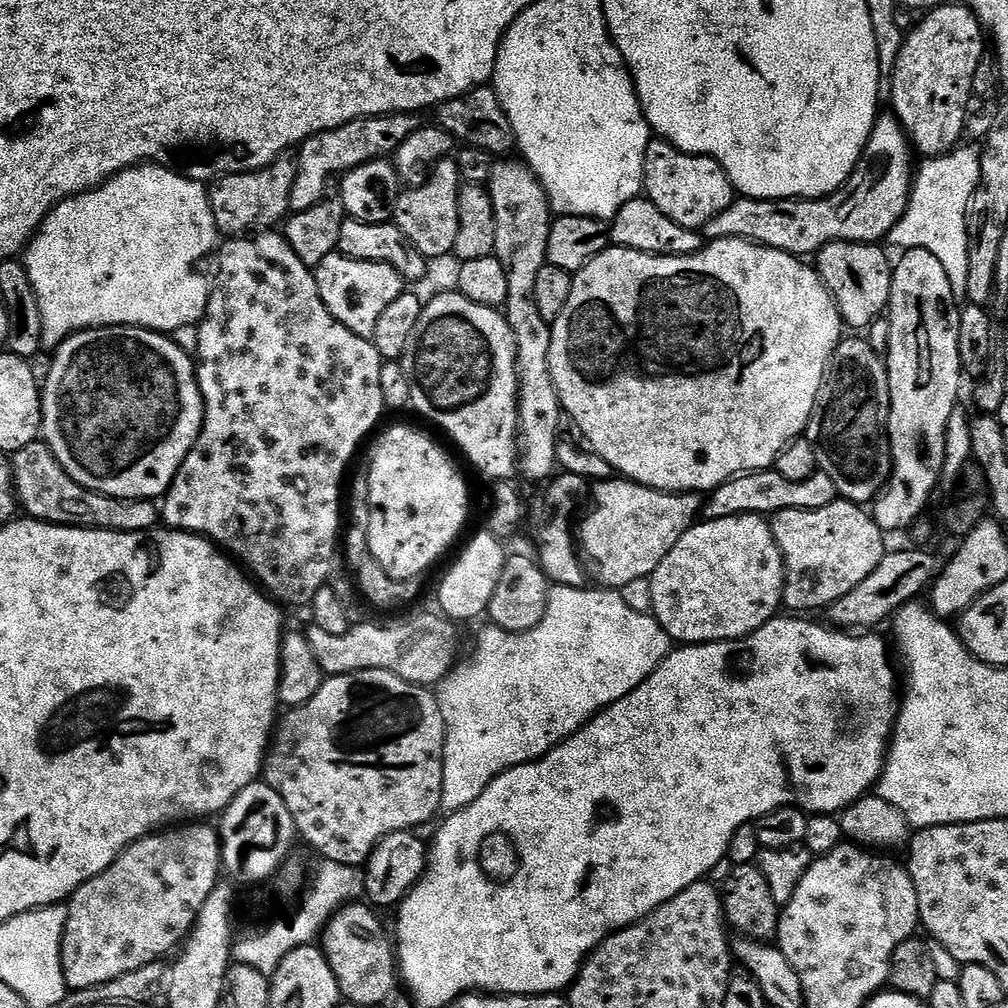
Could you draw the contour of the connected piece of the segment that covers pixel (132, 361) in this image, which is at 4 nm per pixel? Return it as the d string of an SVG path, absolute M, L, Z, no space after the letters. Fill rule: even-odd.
M87 328L84 332L76 332L67 336L55 349L52 365L48 368L48 377L42 380L42 439L48 449L58 458L62 470L74 478L82 486L94 490L98 494L113 496L119 500L151 500L163 497L168 487L174 482L182 462L190 454L190 450L198 442L200 431L204 425L204 399L196 381L196 370L193 357L188 356L165 333L151 332L148 328Z

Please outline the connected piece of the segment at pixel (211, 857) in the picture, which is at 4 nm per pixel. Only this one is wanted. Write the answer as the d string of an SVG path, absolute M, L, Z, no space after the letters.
M188 822L183 826L172 826L167 830L157 830L149 835L143 836L141 840L136 840L129 844L123 852L117 856L114 863L102 874L90 878L74 893L67 901L68 917L66 918L66 930L62 938L62 970L68 983L69 989L98 986L100 983L110 982L111 979L118 978L119 975L129 974L140 967L159 961L166 955L172 947L175 949L192 931L192 923L196 921L196 915L210 890L216 888L219 875L222 872L222 861L220 859L220 834L215 827L212 828L208 822Z

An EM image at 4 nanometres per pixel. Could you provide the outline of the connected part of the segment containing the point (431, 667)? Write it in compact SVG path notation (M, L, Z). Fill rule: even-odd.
M435 615L416 616L405 624L384 624L381 628L376 624L360 624L357 628L355 625L341 636L326 634L326 630L312 626L306 635L325 677L377 668L398 674L398 678L411 684L436 686L457 663L457 625L443 615Z

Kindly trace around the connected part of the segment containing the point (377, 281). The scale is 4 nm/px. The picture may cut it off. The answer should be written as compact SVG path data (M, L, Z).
M339 254L322 258L322 262L314 270L318 282L318 294L322 294L322 302L326 302L326 310L334 314L342 326L346 326L354 334L371 338L378 317L386 311L386 306L394 302L406 290L406 282L394 270L378 262L351 260Z

